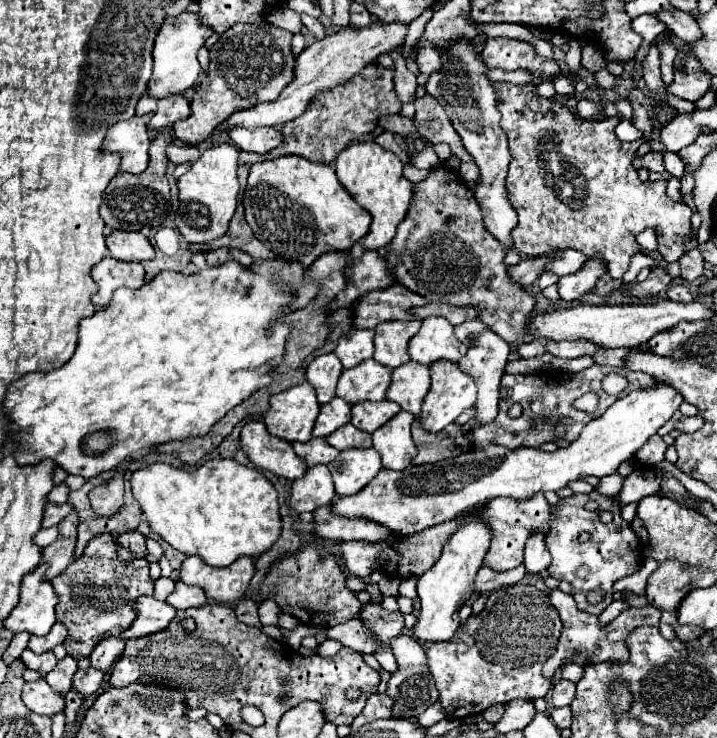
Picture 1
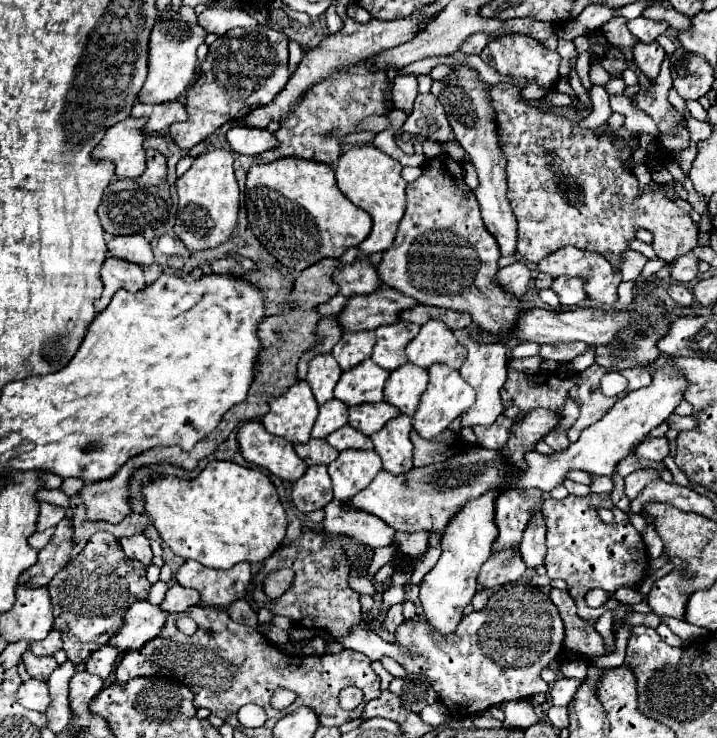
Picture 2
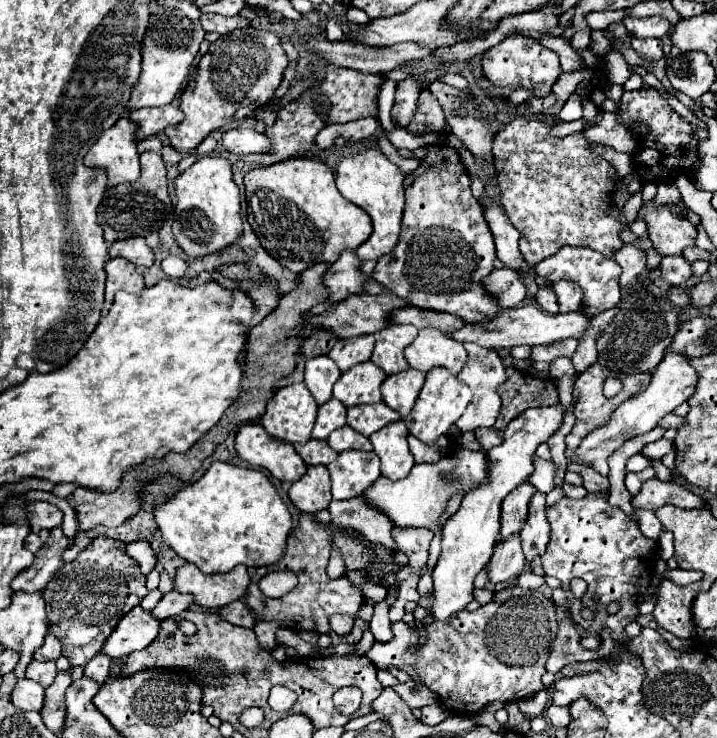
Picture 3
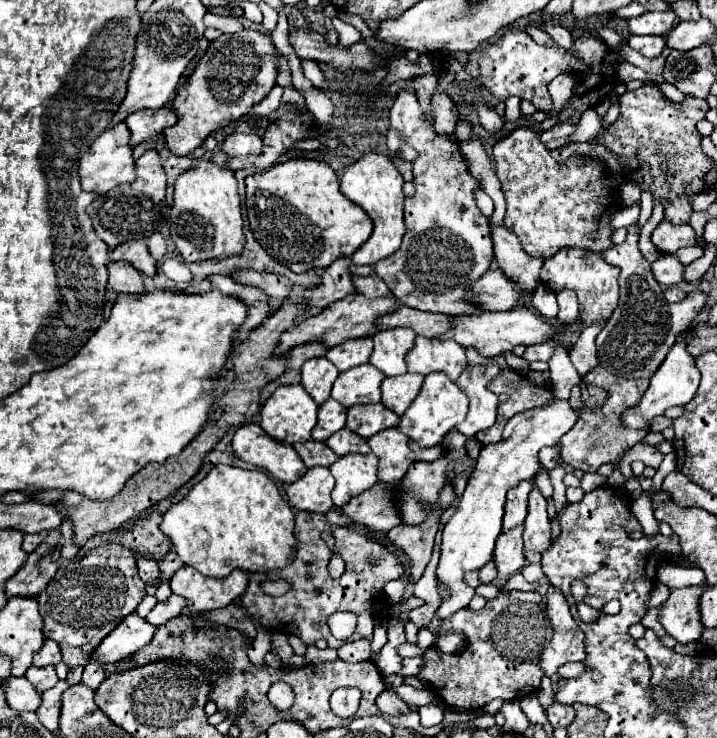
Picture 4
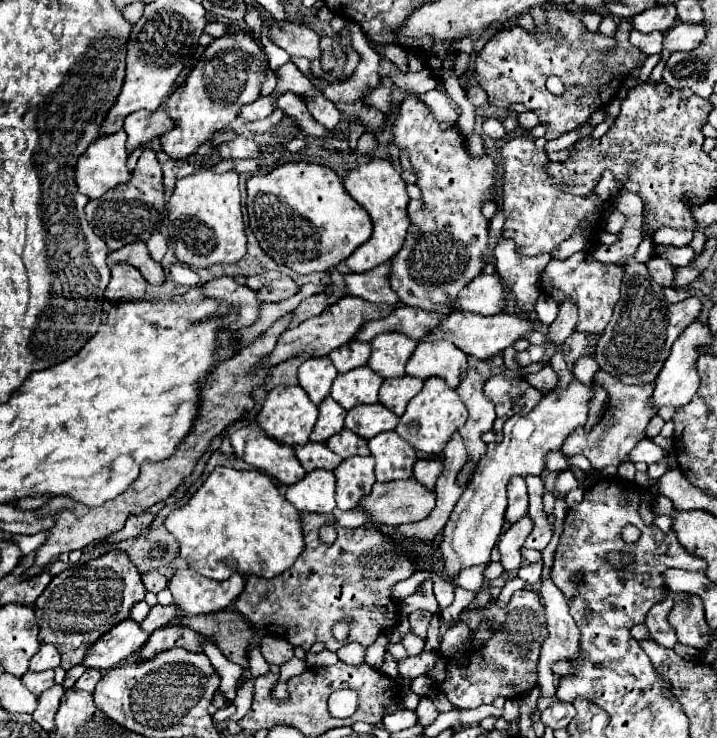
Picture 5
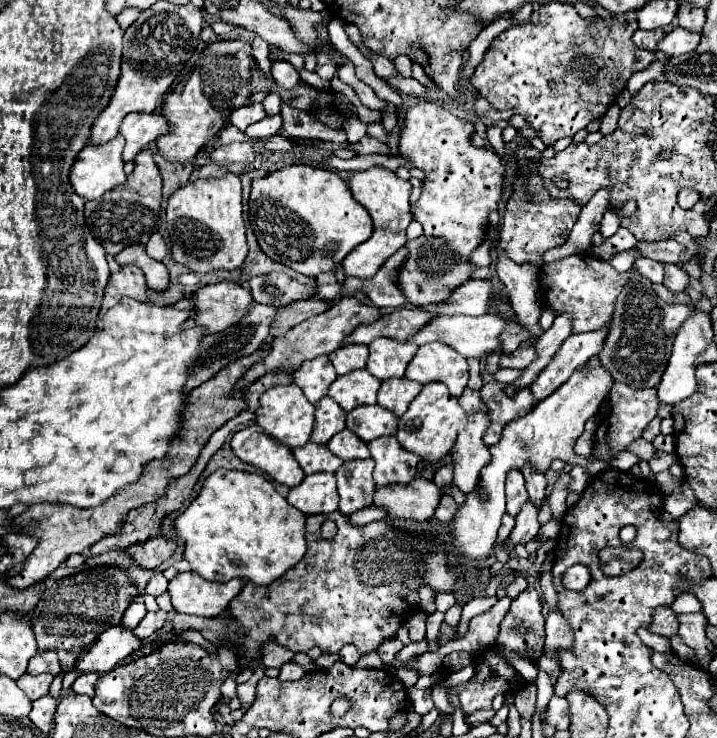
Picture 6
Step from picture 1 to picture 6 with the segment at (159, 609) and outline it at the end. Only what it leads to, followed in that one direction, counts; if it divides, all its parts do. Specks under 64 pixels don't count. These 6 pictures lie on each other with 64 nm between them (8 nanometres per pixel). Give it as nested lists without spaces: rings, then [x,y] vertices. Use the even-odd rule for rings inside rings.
[[[116,626],[102,632],[80,656],[76,668],[80,672],[106,674],[114,670],[124,658],[142,648],[142,640],[134,634],[132,628]]]

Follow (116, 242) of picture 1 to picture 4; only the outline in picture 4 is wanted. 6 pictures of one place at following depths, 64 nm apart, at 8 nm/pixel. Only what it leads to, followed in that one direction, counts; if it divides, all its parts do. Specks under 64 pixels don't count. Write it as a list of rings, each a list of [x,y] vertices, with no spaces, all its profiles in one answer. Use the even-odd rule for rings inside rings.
[[[130,240],[130,242],[120,244],[120,248],[110,250],[110,260],[126,260],[148,276],[156,274],[156,260],[148,252],[144,240]]]

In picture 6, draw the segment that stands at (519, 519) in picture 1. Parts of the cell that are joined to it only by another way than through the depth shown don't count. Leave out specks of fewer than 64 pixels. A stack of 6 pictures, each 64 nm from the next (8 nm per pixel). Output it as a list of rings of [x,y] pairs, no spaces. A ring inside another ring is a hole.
[[[512,470],[506,476],[506,500],[508,500],[510,516],[516,516],[520,508],[528,502],[528,492],[524,488],[524,476],[518,470]]]

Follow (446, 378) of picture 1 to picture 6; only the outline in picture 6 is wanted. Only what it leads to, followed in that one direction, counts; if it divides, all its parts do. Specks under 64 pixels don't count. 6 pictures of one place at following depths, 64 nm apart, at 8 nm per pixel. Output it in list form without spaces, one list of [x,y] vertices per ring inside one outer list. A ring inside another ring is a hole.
[[[432,382],[426,384],[422,392],[410,402],[408,412],[398,422],[396,438],[406,450],[416,452],[424,462],[434,464],[452,450],[456,436],[464,428],[464,424],[466,424],[466,412],[458,404],[458,400],[448,392],[448,388],[444,388],[444,384]]]

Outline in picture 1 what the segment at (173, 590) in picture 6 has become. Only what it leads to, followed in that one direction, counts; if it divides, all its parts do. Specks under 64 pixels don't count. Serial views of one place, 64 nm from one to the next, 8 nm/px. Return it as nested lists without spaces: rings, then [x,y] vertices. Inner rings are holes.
[[[188,556],[182,562],[180,580],[190,586],[200,586],[208,598],[228,604],[238,600],[250,580],[254,576],[254,560],[250,556],[242,556],[240,560],[234,560],[226,568],[212,568],[204,564],[198,556]]]

